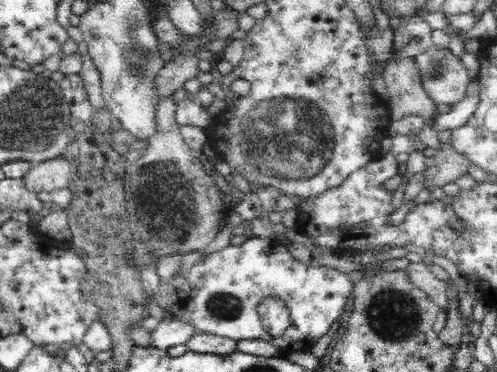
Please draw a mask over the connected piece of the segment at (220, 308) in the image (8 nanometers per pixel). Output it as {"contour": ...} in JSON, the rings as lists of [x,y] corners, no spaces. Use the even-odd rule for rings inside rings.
{"contour":[[[252,236],[241,246],[231,244],[223,250],[219,250],[204,259],[198,260],[197,264],[185,274],[169,280],[167,284],[159,284],[159,276],[155,266],[147,266],[143,270],[140,280],[142,290],[147,292],[147,298],[153,294],[159,308],[163,308],[167,314],[179,318],[180,322],[188,324],[192,330],[197,328],[201,334],[217,335],[220,338],[238,340],[267,340],[282,352],[290,350],[291,346],[299,344],[303,349],[308,349],[317,338],[321,338],[329,332],[331,324],[337,322],[343,314],[347,300],[354,296],[354,283],[357,276],[352,273],[340,272],[339,270],[320,266],[315,262],[302,264],[297,256],[292,256],[286,246],[278,242],[268,243],[263,238]],[[269,298],[277,298],[278,302],[285,303],[289,307],[290,322],[281,336],[273,336],[269,333],[260,320],[257,312],[259,304],[263,304]]]}

